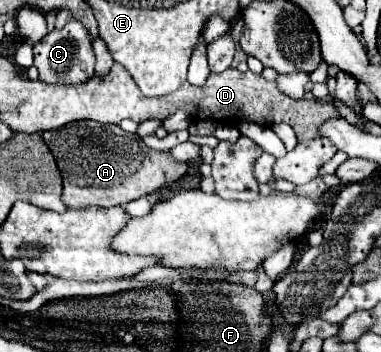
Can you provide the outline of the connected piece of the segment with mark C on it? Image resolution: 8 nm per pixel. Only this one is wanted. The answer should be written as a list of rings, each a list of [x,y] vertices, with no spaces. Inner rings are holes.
[[[71,18],[63,30],[49,32],[41,42],[33,46],[35,68],[39,70],[39,80],[47,84],[83,84],[93,78],[95,54],[91,48],[89,32],[81,22]]]

